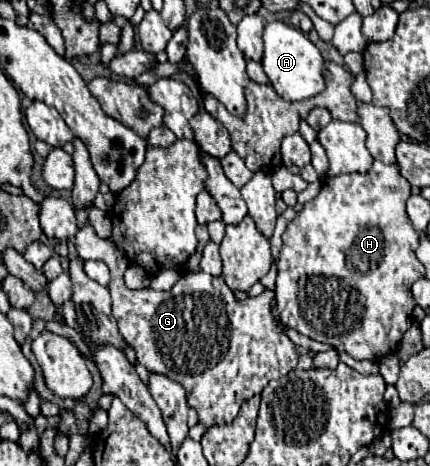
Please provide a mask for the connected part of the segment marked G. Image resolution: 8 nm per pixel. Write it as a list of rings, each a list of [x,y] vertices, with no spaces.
[[[90,224],[78,230],[76,250],[82,260],[102,260],[110,268],[108,290],[112,294],[112,314],[118,320],[120,334],[126,340],[132,340],[138,362],[144,364],[148,372],[164,374],[186,388],[188,406],[198,412],[200,424],[204,424],[206,428],[214,424],[230,424],[236,418],[244,400],[260,394],[270,380],[278,380],[280,376],[286,376],[290,370],[296,368],[296,346],[290,342],[290,338],[282,334],[270,314],[270,302],[274,300],[272,290],[264,290],[256,298],[236,300],[222,276],[210,276],[200,270],[186,272],[166,292],[158,292],[152,288],[128,290],[124,284],[124,252],[120,252],[120,248],[116,248],[116,244],[112,244],[110,240],[98,238]]]

